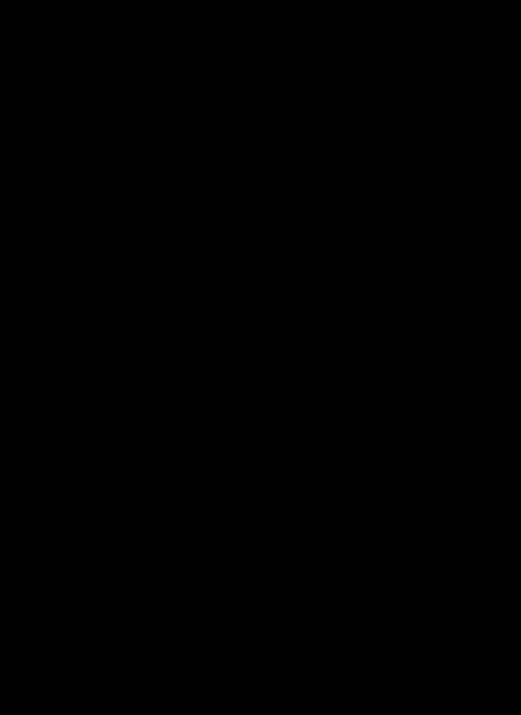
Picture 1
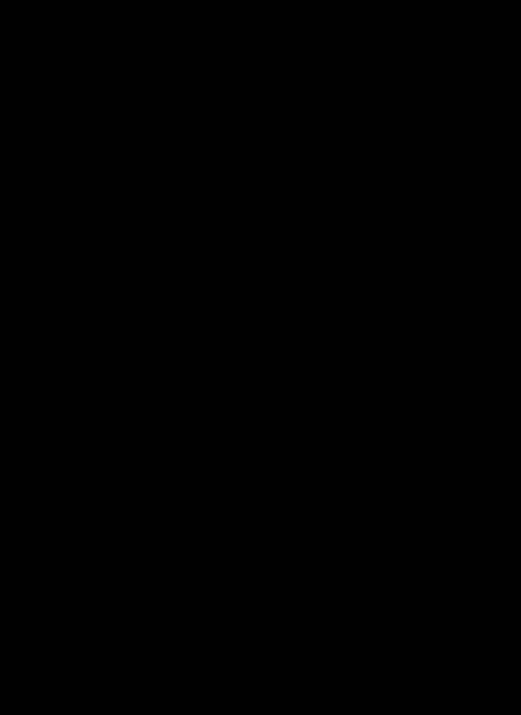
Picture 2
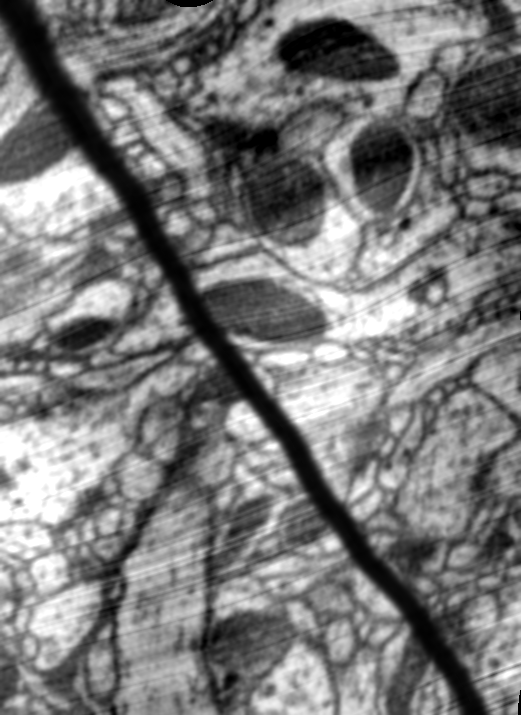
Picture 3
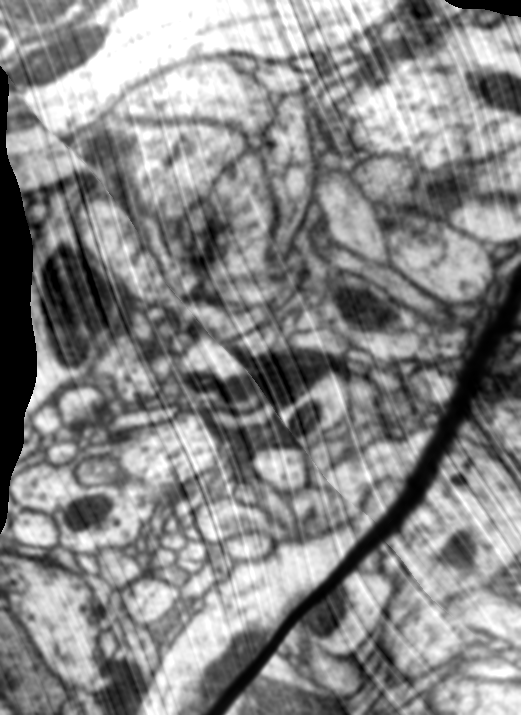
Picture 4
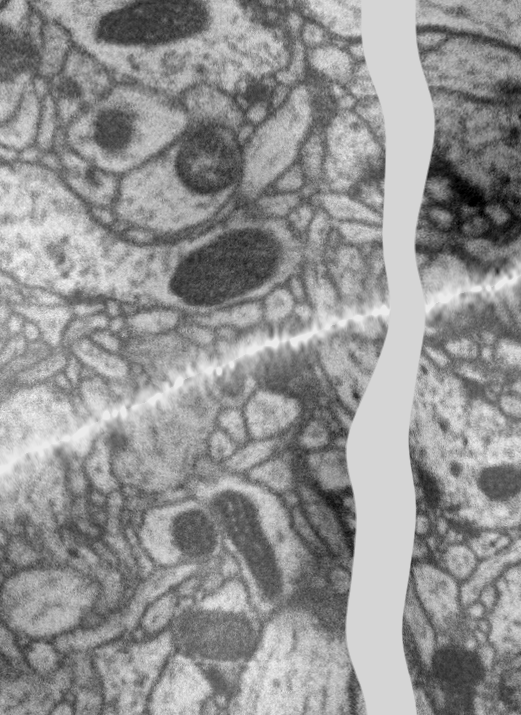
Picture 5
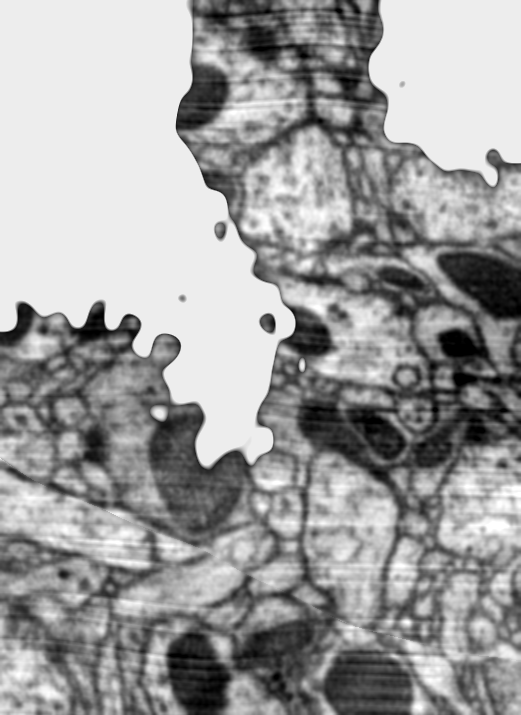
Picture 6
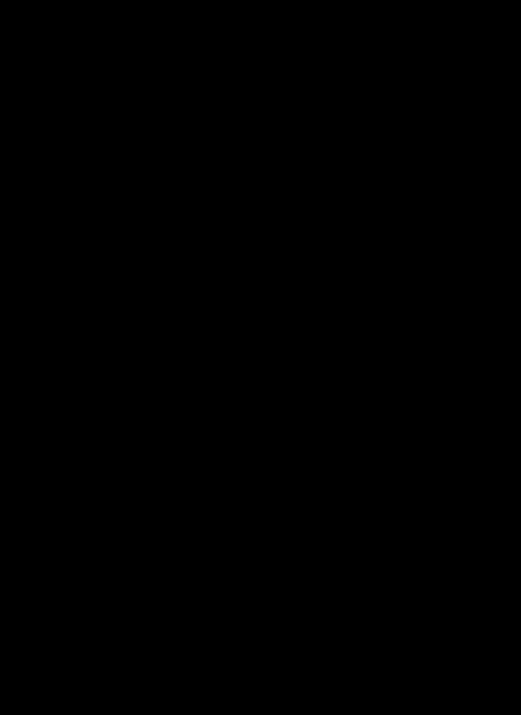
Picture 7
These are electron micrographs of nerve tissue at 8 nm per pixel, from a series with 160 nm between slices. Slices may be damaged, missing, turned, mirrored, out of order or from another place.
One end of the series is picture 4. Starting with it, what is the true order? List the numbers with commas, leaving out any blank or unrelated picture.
4, 5, 3, 6

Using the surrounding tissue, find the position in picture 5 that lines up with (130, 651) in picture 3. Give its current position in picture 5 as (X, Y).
(336, 646)

